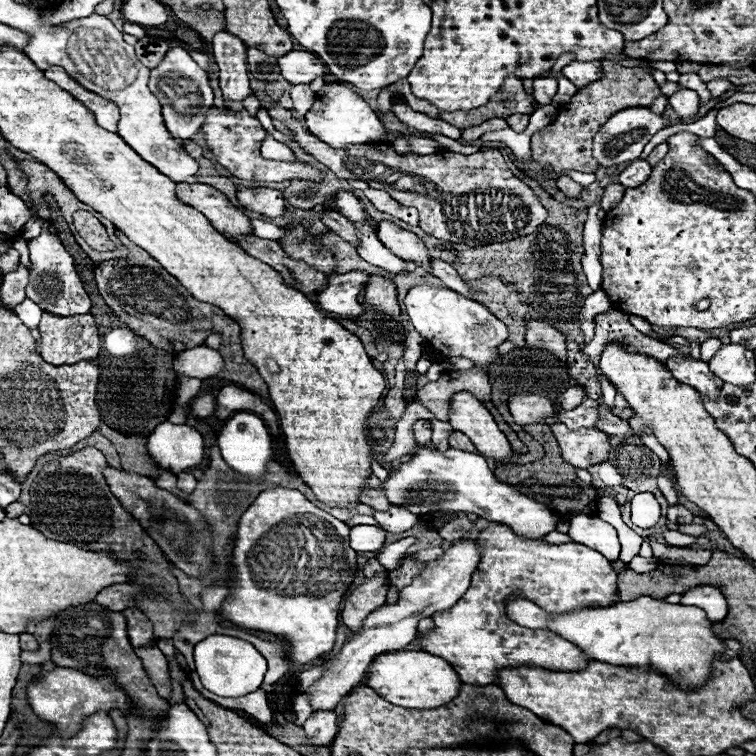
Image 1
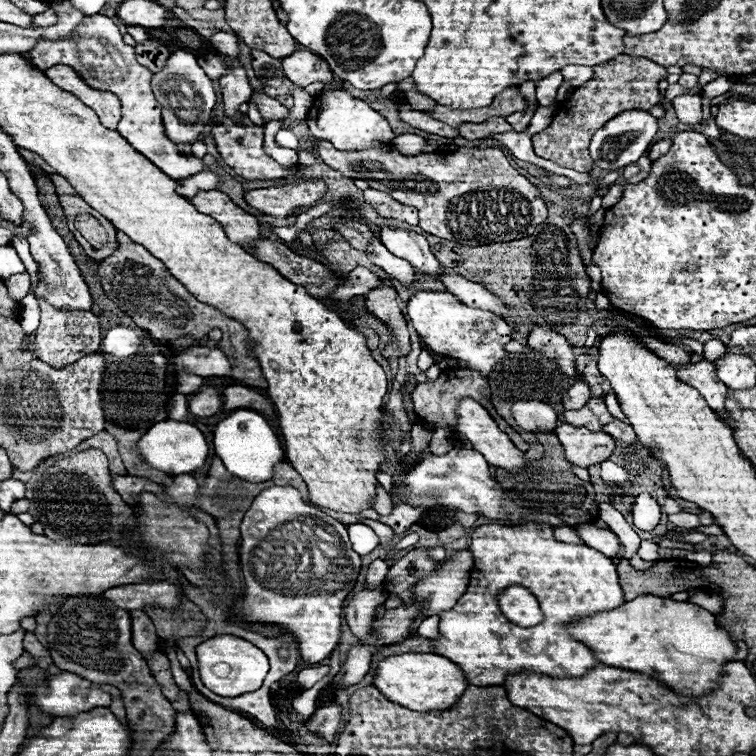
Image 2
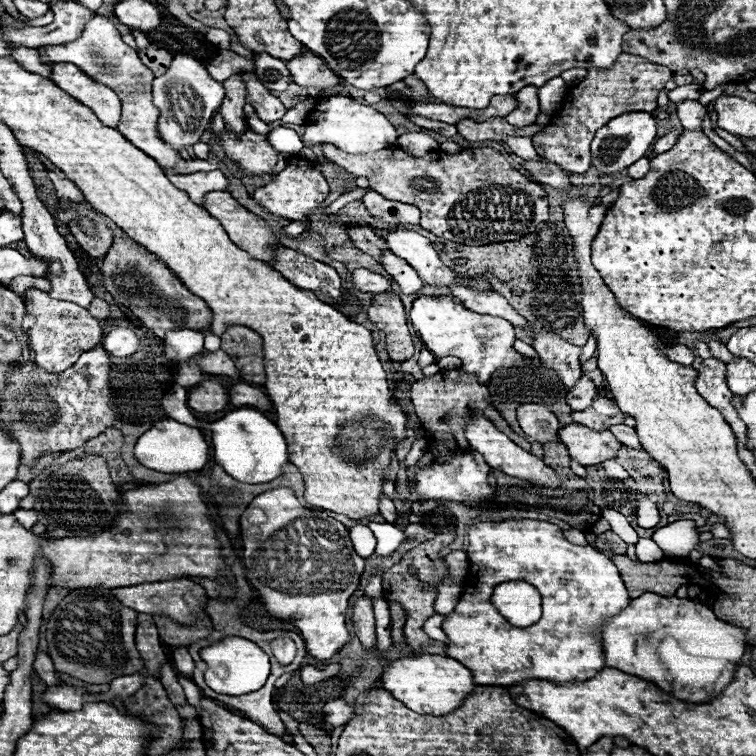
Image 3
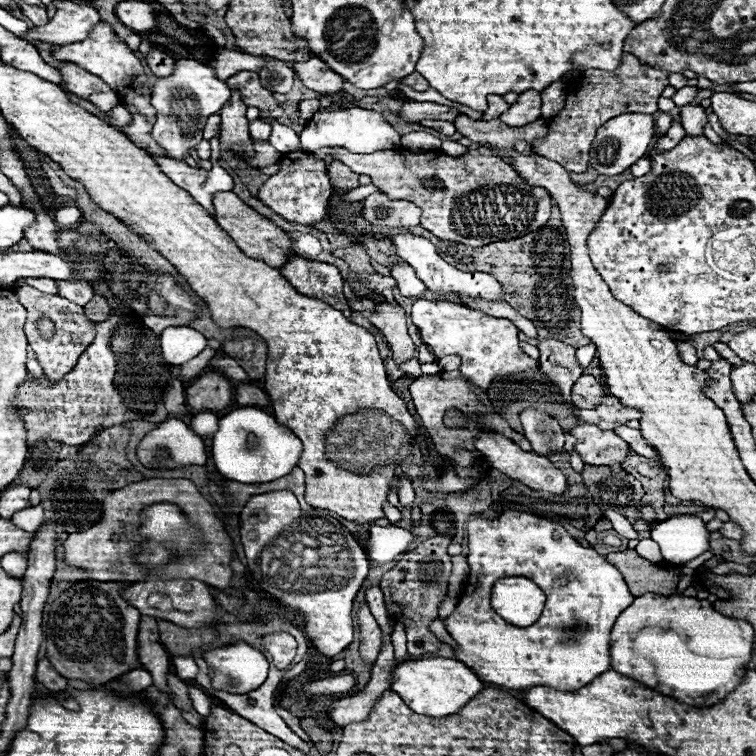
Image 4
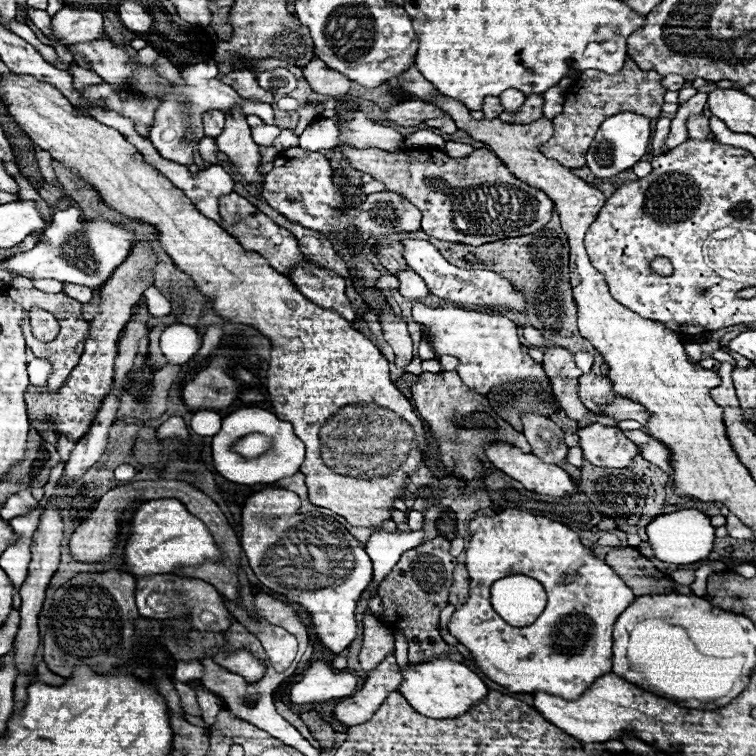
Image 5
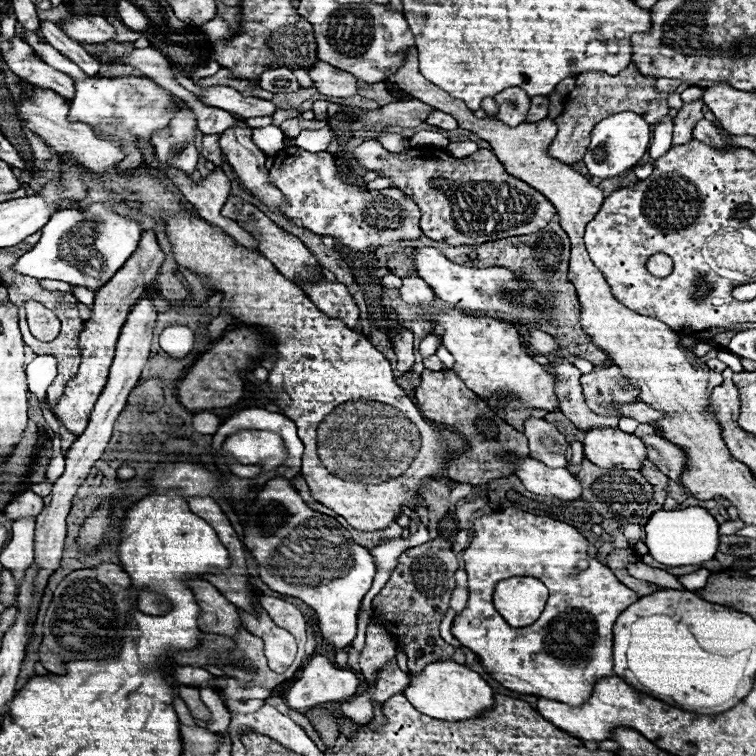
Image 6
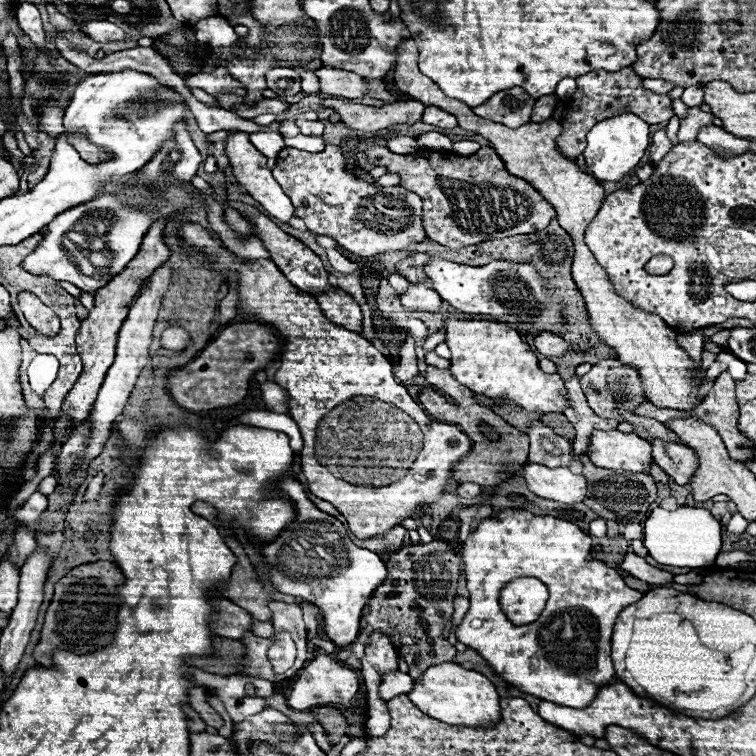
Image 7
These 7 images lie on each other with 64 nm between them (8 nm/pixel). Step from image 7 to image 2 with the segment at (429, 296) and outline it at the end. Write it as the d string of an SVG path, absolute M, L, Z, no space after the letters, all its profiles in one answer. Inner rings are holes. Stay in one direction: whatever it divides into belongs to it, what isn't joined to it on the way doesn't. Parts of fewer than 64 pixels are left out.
M378 238L370 242L370 246L368 246L368 256L370 256L370 260L372 260L376 266L380 266L384 272L388 272L392 278L400 280L402 286L410 288L410 286L416 282L416 272L414 272L414 268L412 268L406 260L402 260L402 258L394 256L392 252L388 252L386 246L382 246Z

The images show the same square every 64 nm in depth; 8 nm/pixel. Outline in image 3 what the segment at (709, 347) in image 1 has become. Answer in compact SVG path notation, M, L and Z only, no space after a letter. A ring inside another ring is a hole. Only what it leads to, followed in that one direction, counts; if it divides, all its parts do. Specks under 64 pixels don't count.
M712 340L708 346L710 346L710 350L712 350L714 358L720 358L722 362L730 362L730 360L734 360L734 354L732 354L732 352L722 344L722 342Z

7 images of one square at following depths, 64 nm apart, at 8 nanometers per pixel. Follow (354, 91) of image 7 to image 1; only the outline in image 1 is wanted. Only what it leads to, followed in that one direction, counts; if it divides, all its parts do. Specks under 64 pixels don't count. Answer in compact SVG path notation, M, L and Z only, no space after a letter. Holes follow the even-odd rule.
M292 50L286 56L278 58L278 64L282 76L290 84L310 84L314 78L328 74L328 68L322 64L322 60L306 50Z

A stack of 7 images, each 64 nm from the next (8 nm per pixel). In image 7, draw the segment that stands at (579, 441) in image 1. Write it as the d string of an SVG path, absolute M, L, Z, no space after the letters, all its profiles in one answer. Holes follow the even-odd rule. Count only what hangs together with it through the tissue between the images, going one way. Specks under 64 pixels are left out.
M596 430L590 438L588 456L598 468L648 474L652 464L652 444L636 434Z

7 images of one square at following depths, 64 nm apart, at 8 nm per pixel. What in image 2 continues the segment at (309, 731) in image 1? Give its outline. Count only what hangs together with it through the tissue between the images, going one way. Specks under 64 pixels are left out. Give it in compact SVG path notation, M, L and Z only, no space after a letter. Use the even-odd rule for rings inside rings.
M332 702L332 704L326 704L326 706L320 706L314 716L308 720L308 728L316 734L320 734L322 738L326 738L328 742L334 740L334 734L338 730L342 722L342 706Z

